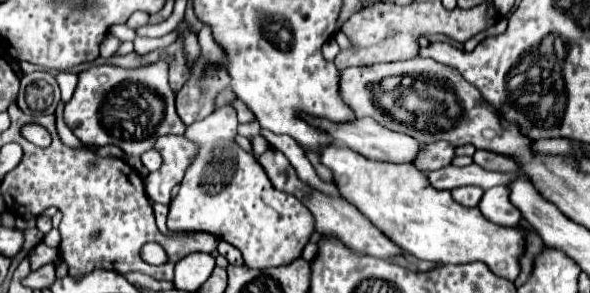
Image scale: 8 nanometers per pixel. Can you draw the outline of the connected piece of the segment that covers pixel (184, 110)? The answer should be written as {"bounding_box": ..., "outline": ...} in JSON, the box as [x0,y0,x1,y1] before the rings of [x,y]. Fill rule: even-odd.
{"bounding_box":[176,27,230,125],"outline":[[[210,27],[200,29],[198,41],[200,41],[200,47],[202,47],[202,57],[196,61],[196,67],[190,73],[190,81],[176,95],[176,113],[178,113],[178,117],[182,119],[184,125],[192,125],[194,121],[200,121],[200,119],[208,117],[216,109],[214,97],[230,85],[230,77],[226,73],[224,51],[214,43]]]}

